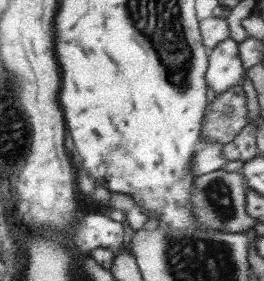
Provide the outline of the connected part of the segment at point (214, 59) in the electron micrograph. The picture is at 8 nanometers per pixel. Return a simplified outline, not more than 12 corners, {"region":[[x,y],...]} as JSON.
{"region":[[229,38],[209,53],[206,79],[215,93],[248,77],[239,45]]}

